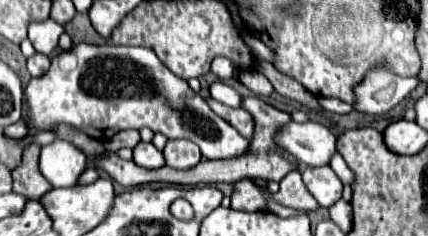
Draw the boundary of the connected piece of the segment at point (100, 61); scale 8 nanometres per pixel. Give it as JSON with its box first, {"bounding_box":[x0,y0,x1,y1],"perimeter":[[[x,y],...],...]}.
{"bounding_box":[26,42,250,160],"perimeter":[[[110,42],[104,46],[92,46],[92,44],[76,44],[68,52],[62,52],[52,58],[50,70],[40,76],[32,78],[26,96],[28,96],[28,110],[30,110],[30,122],[28,128],[36,128],[38,132],[52,128],[54,124],[66,122],[74,128],[80,128],[90,138],[96,138],[100,142],[110,140],[114,134],[130,128],[150,128],[152,132],[160,132],[166,138],[186,138],[198,144],[200,152],[208,160],[224,160],[234,158],[240,154],[246,154],[250,150],[250,140],[240,136],[228,122],[224,122],[218,114],[210,110],[206,100],[196,94],[188,82],[172,76],[172,72],[158,60],[158,56],[148,48],[108,48]]]}

